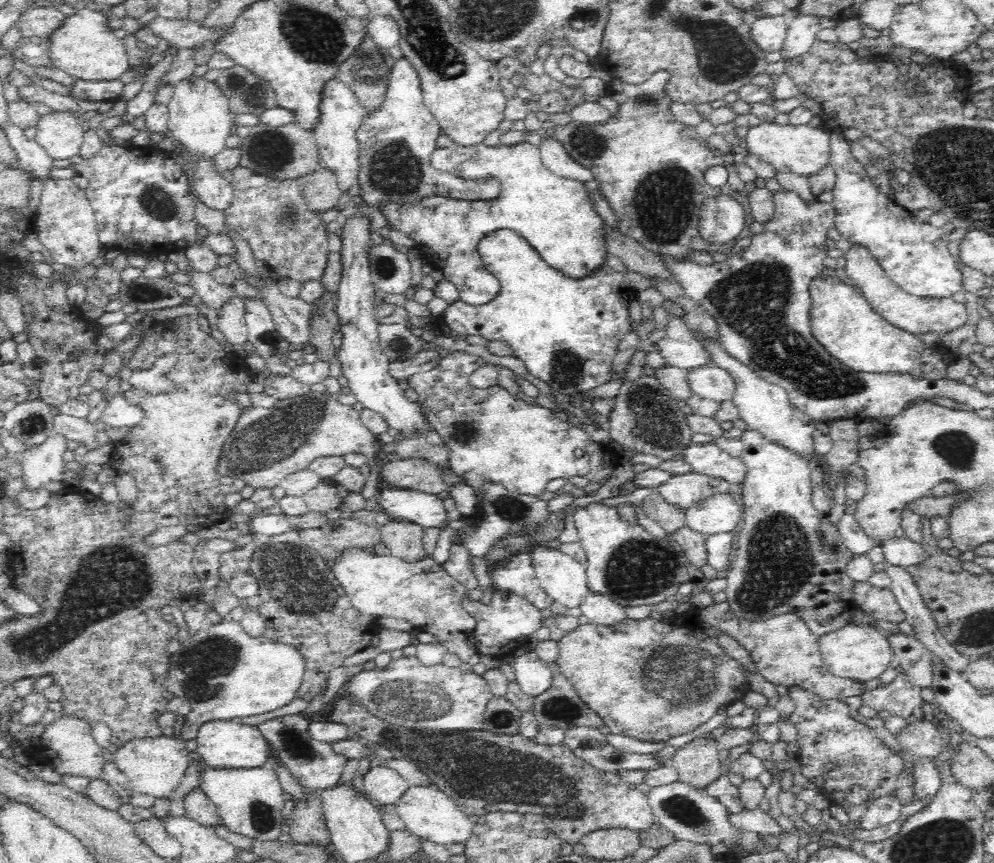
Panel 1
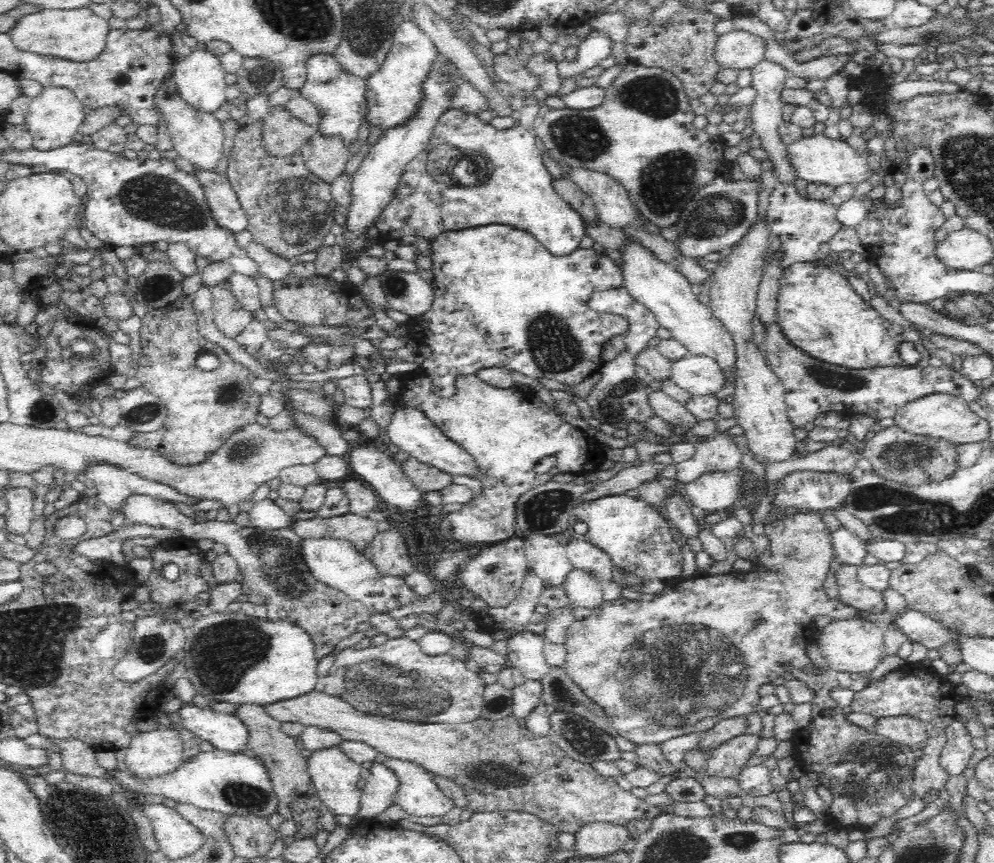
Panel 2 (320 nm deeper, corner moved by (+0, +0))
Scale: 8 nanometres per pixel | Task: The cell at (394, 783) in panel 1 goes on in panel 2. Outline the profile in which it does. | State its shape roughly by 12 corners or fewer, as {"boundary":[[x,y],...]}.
{"boundary":[[383,764],[365,778],[357,820],[395,804],[398,775]]}

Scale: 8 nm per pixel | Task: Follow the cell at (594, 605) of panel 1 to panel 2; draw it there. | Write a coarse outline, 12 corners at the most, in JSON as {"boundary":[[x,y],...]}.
{"boundary":[[573,569],[563,587],[574,607],[605,604],[598,581]]}

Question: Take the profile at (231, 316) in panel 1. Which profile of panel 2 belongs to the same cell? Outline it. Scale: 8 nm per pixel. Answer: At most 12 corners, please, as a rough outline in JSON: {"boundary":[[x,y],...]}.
{"boundary":[[228,281],[211,291],[213,320],[235,339],[252,315],[237,301]]}

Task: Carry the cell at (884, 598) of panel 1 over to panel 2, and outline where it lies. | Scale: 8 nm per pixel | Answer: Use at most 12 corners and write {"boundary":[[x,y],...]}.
{"boundary":[[857,568],[836,570],[838,598],[853,609],[880,614],[883,592],[858,580]]}

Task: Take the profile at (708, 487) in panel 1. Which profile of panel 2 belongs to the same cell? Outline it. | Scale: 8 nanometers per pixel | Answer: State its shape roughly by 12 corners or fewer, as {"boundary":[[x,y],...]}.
{"boundary":[[715,432],[696,445],[676,477],[690,484],[706,473],[735,472],[744,448]]}

